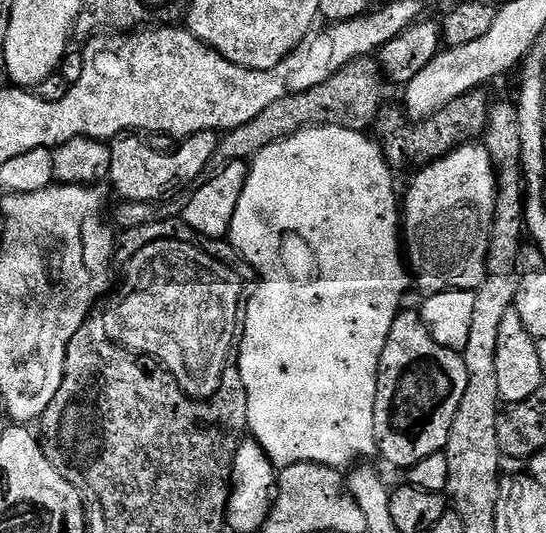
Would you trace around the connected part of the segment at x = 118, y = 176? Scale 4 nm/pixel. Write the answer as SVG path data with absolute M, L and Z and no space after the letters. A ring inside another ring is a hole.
M201 131L195 135L183 138L175 151L165 155L145 143L145 138L134 133L123 133L116 136L110 143L112 153L112 169L108 180L109 186L119 195L119 200L125 202L148 202L157 204L186 187L197 184L203 178L204 165L216 153L219 136L213 131Z

